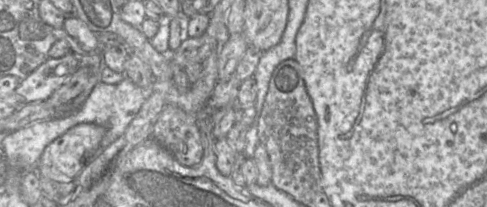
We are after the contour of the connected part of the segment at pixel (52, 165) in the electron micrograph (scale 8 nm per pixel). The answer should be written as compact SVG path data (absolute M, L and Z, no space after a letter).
M81 123L50 143L39 160L40 176L56 181L73 181L100 153L105 128L94 123Z

